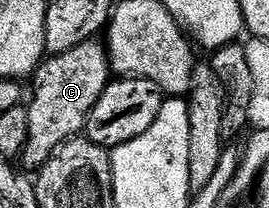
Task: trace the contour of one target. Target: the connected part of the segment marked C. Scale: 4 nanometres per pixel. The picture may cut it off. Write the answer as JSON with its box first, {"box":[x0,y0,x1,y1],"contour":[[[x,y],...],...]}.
{"box":[20,40,111,171],"contour":[[[91,40],[63,54],[47,57],[32,75],[34,95],[31,98],[29,95],[26,106],[28,140],[20,155],[21,165],[27,171],[37,171],[63,142],[79,137],[86,129],[86,117],[96,108],[96,100],[100,100],[111,81],[110,56],[101,41]]]}

